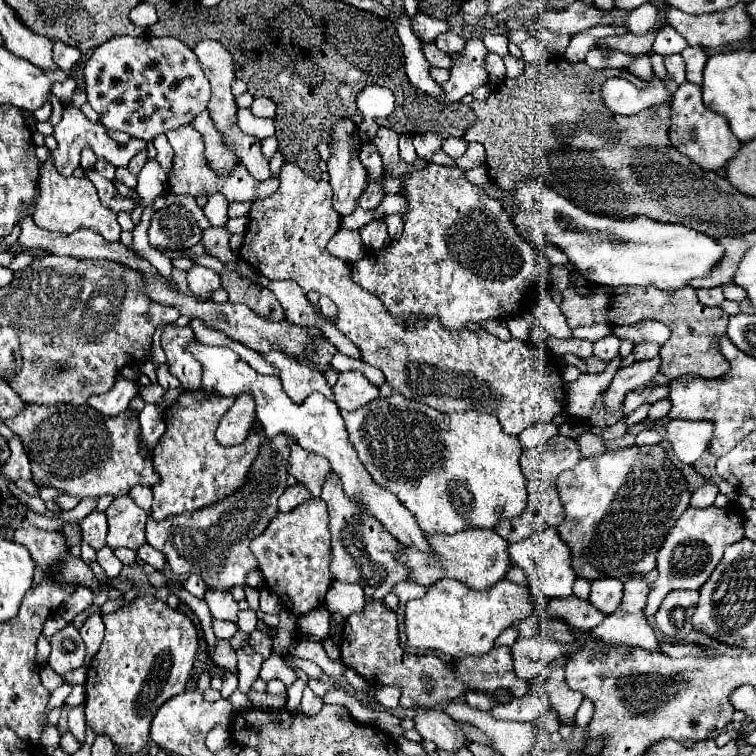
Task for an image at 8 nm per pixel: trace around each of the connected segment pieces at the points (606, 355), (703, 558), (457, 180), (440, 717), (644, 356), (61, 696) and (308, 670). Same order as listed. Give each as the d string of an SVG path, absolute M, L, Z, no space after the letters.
M609 334L605 338L601 338L599 342L593 344L593 356L603 360L603 362L611 362L613 358L619 356L619 338Z
M709 506L705 510L689 508L681 516L681 520L677 520L677 524L669 530L669 536L665 538L665 542L657 554L659 578L653 582L651 592L649 592L649 600L645 606L647 618L659 610L667 592L671 592L671 590L699 590L709 580L711 572L715 570L719 560L723 558L725 548L743 540L743 538L745 538L743 518L741 518L739 510L715 508L715 506Z
M429 164L425 170L419 170L419 172L413 172L407 176L407 188L403 190L403 194L407 196L407 202L409 202L409 212L403 214L403 222L405 222L405 228L403 228L403 236L397 240L397 242L391 242L387 248L383 250L369 250L361 260L357 260L355 264L349 266L349 272L351 272L351 280L355 284L359 284L361 288L365 288L367 292L375 294L383 306L389 310L389 314L397 316L397 318L403 318L405 324L415 324L419 318L433 318L437 316L443 324L445 330L449 332L459 332L459 330L467 330L467 324L473 322L473 324L481 324L489 318L497 318L497 320L507 320L519 312L529 312L535 308L535 304L539 302L541 294L545 292L547 288L547 276L549 276L549 268L551 268L551 262L547 260L547 256L539 250L539 248L533 248L529 246L515 230L513 226L513 220L511 216L505 212L505 208L501 204L497 204L497 200L489 198L477 184L469 182L467 176L465 176L465 170L463 168L457 168L457 166L437 166L437 164Z
M415 706L413 712L415 712L413 716L415 728L423 736L423 740L435 742L437 748L447 752L457 752L467 742L457 722L445 716L443 712L431 708L419 708L419 706Z
M637 344L635 346L635 362L643 362L643 360L651 360L659 354L659 344Z
M64 683L57 690L50 693L49 702L45 709L45 722L47 722L48 713L55 707L62 707L65 704L65 700L72 690L72 687Z
M293 658L293 664L297 664L309 678L317 678L317 680L321 680L321 676L323 676L323 670L315 664L315 662L311 662L311 660L301 660L301 658Z

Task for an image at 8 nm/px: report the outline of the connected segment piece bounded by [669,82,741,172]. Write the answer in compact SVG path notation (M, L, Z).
M681 84L679 90L673 94L671 100L671 128L669 128L671 144L685 154L691 162L701 166L703 170L719 170L723 168L741 148L741 142L729 130L729 124L723 116L717 116L709 108L705 108L701 100L701 86L695 84Z

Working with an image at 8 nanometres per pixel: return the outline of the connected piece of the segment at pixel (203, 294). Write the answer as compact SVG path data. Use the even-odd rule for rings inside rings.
M199 264L193 266L187 272L187 282L189 282L189 288L191 288L193 296L199 298L199 300L209 300L211 292L221 288L219 274L209 270L209 268L205 268L205 266L199 266Z

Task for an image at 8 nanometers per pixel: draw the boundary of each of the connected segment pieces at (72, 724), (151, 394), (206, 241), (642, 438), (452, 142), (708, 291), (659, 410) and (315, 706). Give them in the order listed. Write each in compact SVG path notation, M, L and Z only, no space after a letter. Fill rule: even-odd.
M83 706L71 708L71 714L68 715L68 730L77 736L77 740L85 742L85 714L83 714Z
M150 384L148 386L140 386L138 394L143 398L145 403L159 404L165 390L159 384Z
M207 228L203 230L201 244L207 248L207 252L215 258L219 258L223 264L227 262L237 262L237 256L229 248L229 230L227 228Z
M645 428L635 436L635 444L639 444L639 446L641 444L659 444L659 442L661 442L661 438L655 428Z
M447 138L447 140L443 140L443 150L445 150L451 158L463 156L467 147L468 142L465 142L463 138Z
M715 286L715 288L701 288L701 290L697 290L697 296L699 296L707 306L719 306L719 304L725 300L721 286Z
M669 400L655 402L651 406L651 410L649 410L649 420L661 420L661 418L665 418L667 412L669 412L669 408L671 408L671 402Z
M305 688L303 692L303 700L301 700L301 712L303 714L317 714L323 708L323 700L319 696L315 696L309 688Z

